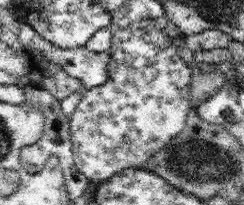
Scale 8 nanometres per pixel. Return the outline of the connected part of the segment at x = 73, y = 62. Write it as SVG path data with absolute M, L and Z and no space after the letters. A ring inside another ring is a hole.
M26 23L20 24L18 40L26 50L34 48L44 57L58 63L70 77L80 80L86 90L104 85L108 81L109 72L106 70L106 64L110 62L109 51L92 52L86 45L62 49L44 40Z

